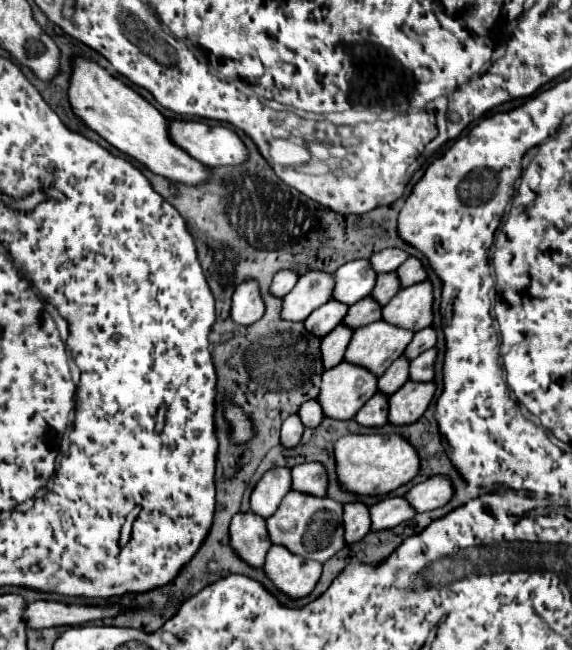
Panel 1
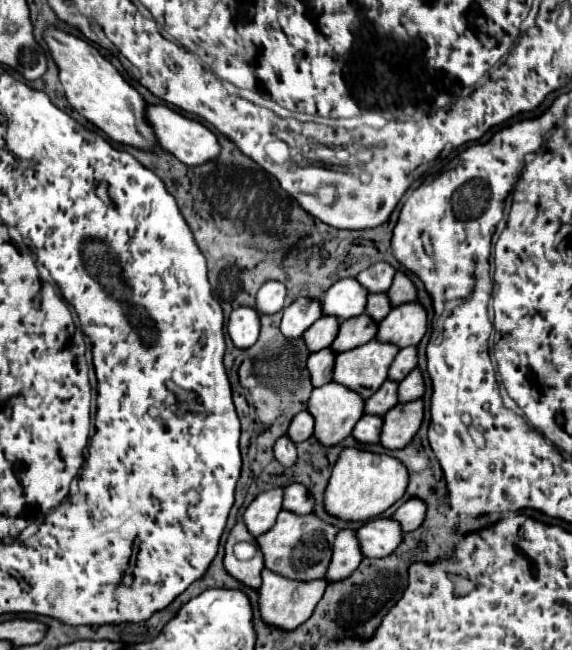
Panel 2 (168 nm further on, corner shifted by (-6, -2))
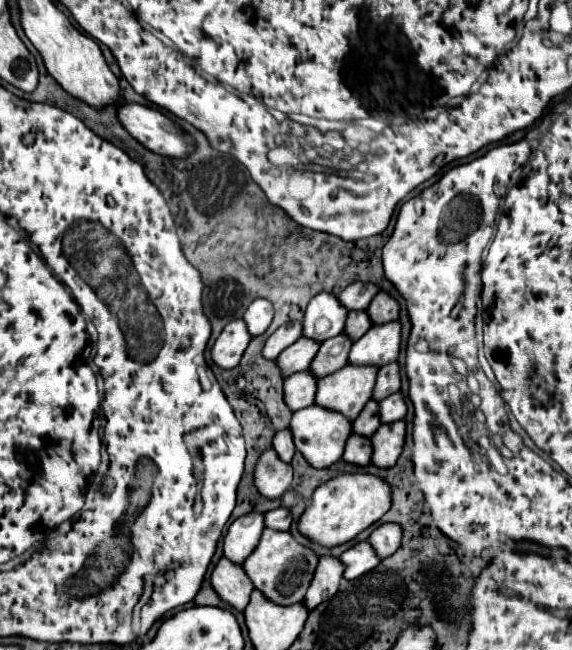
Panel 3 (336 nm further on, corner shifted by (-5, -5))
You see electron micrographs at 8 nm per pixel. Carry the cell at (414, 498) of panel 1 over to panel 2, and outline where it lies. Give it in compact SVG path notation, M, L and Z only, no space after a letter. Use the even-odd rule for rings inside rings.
M411 498L393 514L393 518L399 520L403 532L411 532L423 524L425 514L427 514L427 502L423 502L421 498Z

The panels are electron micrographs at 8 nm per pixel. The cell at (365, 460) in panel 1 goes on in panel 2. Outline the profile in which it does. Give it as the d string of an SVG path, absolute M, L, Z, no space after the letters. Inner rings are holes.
M343 448L325 490L325 510L343 520L371 520L393 506L405 494L407 484L409 470L401 460L359 448Z

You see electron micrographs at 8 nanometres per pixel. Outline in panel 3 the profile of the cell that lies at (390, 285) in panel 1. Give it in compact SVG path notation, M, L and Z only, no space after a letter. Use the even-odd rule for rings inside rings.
M352 311L348 313L348 321L344 323L344 335L352 337L352 341L356 341L362 333L366 333L372 327L366 311Z

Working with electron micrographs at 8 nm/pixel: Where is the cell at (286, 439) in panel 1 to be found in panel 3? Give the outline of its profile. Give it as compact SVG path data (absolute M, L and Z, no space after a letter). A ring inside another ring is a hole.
M268 449L260 455L256 467L254 467L254 487L256 491L268 499L280 499L292 483L292 465L280 461L274 453L274 449Z

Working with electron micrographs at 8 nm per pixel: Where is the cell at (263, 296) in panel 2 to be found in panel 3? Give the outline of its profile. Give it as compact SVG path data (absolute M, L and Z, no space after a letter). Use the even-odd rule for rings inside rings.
M254 299L248 305L248 309L246 309L242 319L244 319L246 327L248 327L248 333L252 337L256 337L256 335L262 335L268 329L268 325L272 321L272 315L274 315L274 309L272 309L272 305L268 301Z

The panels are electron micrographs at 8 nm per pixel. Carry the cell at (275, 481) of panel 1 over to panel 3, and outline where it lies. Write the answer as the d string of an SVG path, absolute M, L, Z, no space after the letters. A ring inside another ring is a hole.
M248 513L238 517L224 537L224 557L234 565L242 565L246 557L256 549L260 535L264 531L264 515Z

